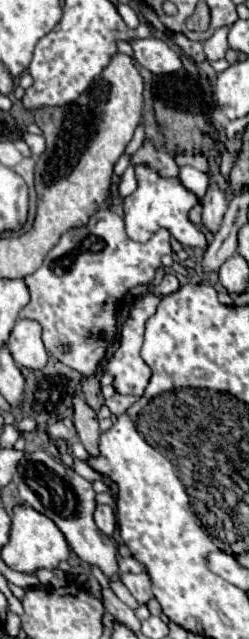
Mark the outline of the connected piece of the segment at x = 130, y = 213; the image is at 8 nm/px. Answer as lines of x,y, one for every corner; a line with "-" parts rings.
147,166
135,168
137,190
125,198
125,230
135,242
147,242
159,228
167,228
183,246
205,248
205,236
189,222
189,210
199,202
193,192
189,192
179,178
161,178
155,170

